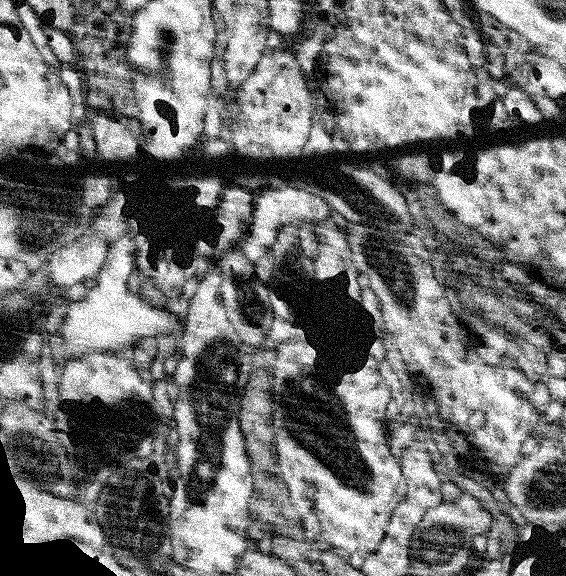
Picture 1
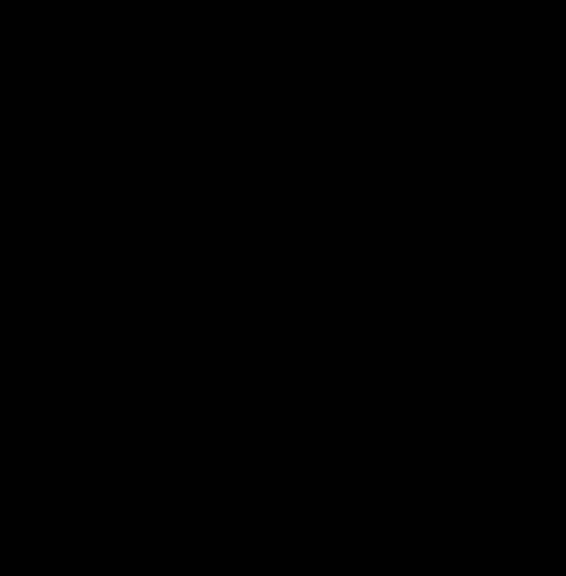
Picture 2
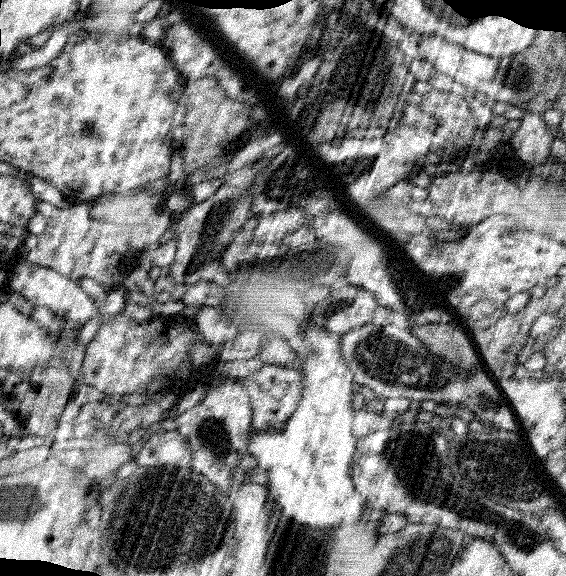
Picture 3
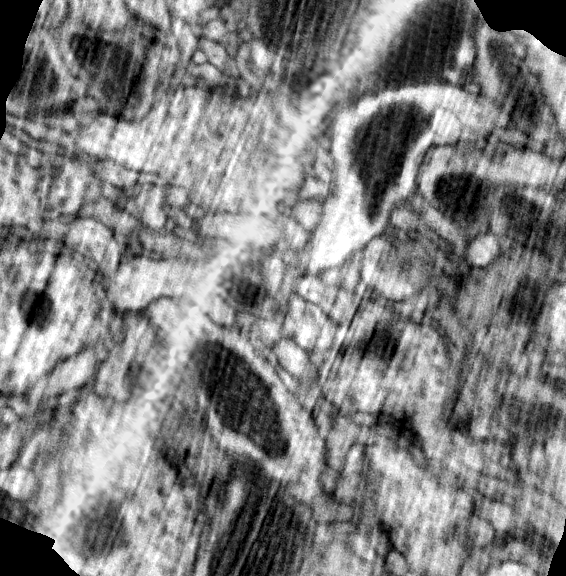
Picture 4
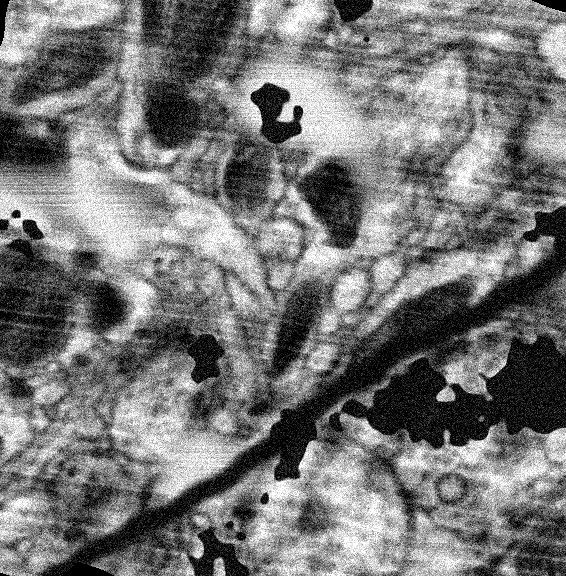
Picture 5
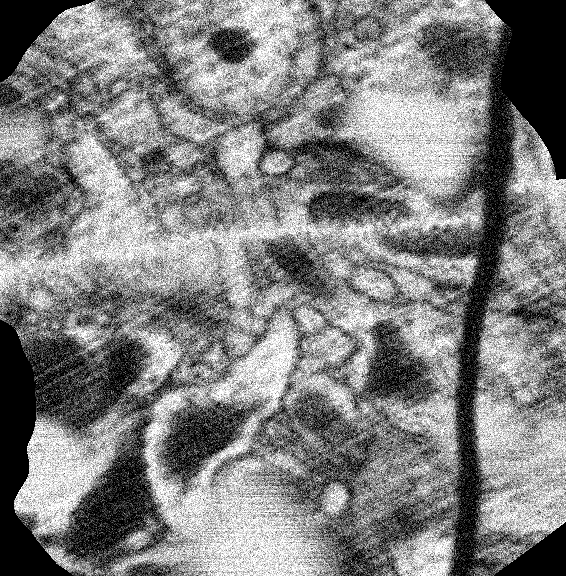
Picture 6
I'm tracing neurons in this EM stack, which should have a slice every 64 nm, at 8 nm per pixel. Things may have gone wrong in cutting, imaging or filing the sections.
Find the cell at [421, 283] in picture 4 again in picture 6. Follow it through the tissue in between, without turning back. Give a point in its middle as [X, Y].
[325, 411]

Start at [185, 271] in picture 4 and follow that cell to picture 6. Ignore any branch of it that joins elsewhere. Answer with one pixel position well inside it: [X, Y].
[237, 158]

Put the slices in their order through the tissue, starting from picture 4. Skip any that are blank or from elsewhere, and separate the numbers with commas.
4, 6, 5, 3, 1

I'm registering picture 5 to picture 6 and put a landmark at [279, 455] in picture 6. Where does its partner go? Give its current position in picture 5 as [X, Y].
[194, 154]

